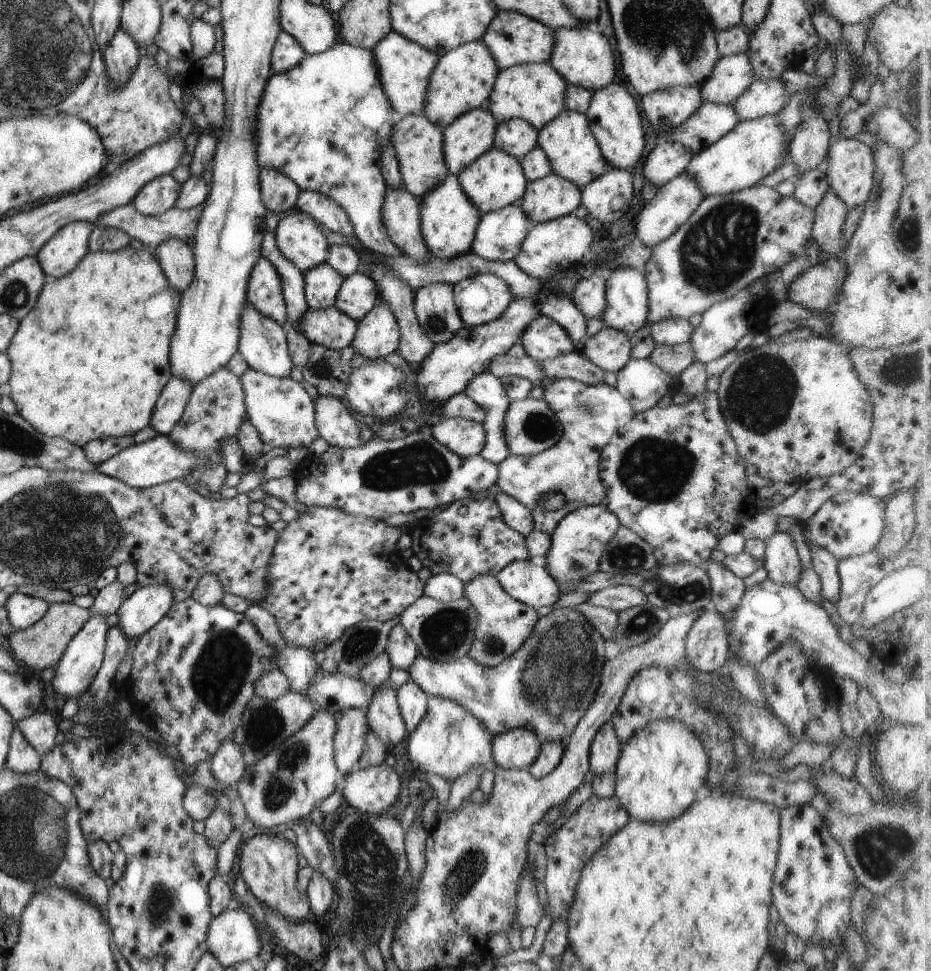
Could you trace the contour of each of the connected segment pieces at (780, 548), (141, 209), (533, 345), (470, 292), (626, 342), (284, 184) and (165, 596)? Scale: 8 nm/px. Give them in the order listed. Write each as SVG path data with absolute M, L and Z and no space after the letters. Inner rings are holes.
M774 532L765 544L761 566L766 570L766 578L776 585L795 587L802 571L790 535Z
M170 173L160 174L147 181L132 198L132 205L139 214L160 215L173 208L181 185Z
M541 314L535 315L527 323L518 341L526 355L536 361L544 361L576 349L565 330Z
M473 274L452 289L459 318L468 327L497 318L513 300L507 283L492 274Z
M604 325L591 338L586 338L581 354L604 371L618 371L631 359L631 349L629 336Z
M260 167L258 170L260 197L265 209L279 214L295 208L300 188L277 169Z
M145 585L134 590L116 610L117 624L116 628L122 630L125 638L135 640L139 635L147 632L173 604L172 592L167 585Z

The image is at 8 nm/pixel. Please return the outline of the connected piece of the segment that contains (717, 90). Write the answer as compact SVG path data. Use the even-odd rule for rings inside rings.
M745 53L720 56L711 72L699 84L700 97L710 103L731 105L754 80Z

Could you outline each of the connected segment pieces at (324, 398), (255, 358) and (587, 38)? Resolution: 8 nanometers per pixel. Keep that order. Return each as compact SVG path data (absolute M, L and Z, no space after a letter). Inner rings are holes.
M319 395L314 402L314 423L318 435L329 445L354 447L374 434L368 422L351 411L347 404L329 395Z
M245 305L239 311L239 338L237 351L249 368L274 377L287 377L292 362L286 347L285 326L263 316L253 305Z
M585 26L559 27L553 30L553 46L548 64L567 82L591 92L615 80L613 52L607 38L589 31Z

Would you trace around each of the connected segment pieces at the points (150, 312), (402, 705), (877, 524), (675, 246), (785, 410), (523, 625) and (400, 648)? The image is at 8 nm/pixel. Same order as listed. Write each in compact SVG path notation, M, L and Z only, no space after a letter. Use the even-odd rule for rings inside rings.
M129 245L118 251L93 252L88 250L71 272L54 281L45 282L39 291L35 306L21 321L18 321L17 330L4 350L11 363L11 372L7 379L10 388L8 396L14 402L16 413L38 433L48 437L61 437L79 448L93 439L119 438L127 435L132 437L137 430L147 426L161 389L172 377L168 365L168 352L170 338L175 328L179 301L180 292L168 285L152 250L142 248L136 251Z
M407 679L396 689L396 699L405 730L410 733L426 713L428 694L420 686Z
M842 490L832 494L818 509L802 522L804 540L813 547L831 553L836 560L864 555L874 550L885 522L886 500L863 493Z
M750 186L729 194L704 196L691 213L691 216L675 232L672 232L667 238L664 238L652 247L652 253L643 266L648 292L647 324L650 326L651 323L671 317L687 319L692 314L701 314L712 304L732 297L739 289L746 287L753 279L763 275L769 275L770 272L781 268L783 264L789 262L791 258L805 250L808 241L812 238L813 219L814 210L811 207L797 202L792 196L782 197L774 188L765 186Z
M813 335L810 338L788 343L773 343L768 340L758 347L745 348L737 352L731 364L721 372L718 378L718 388L714 392L717 395L722 417L725 419L729 436L735 443L740 457L757 469L757 474L771 482L788 482L797 485L811 480L815 477L828 477L839 474L847 468L859 456L861 449L867 442L872 425L872 402L866 388L859 382L851 359L848 357L848 350L844 346L837 345L825 337Z
M484 574L464 582L463 597L471 603L477 614L472 641L466 654L481 666L495 666L513 654L538 619L534 608L511 598L493 575Z
M394 624L386 640L386 650L392 668L406 670L418 653L415 643L399 624Z

